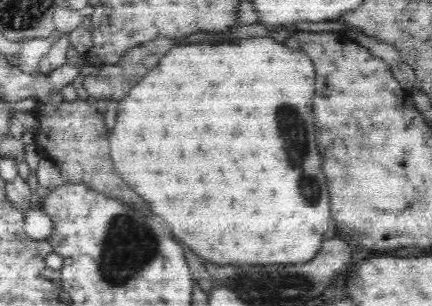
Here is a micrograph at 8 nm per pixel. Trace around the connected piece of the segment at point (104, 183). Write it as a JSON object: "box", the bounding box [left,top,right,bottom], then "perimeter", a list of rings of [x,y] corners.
{"box":[34,100,146,208],"perimeter":[[[84,100],[64,101],[58,110],[50,104],[40,104],[34,109],[34,114],[39,122],[39,131],[34,133],[34,144],[43,158],[48,158],[60,169],[63,182],[85,183],[108,198],[122,198],[123,202],[140,202],[142,208],[146,208],[140,196],[126,188],[124,179],[112,166],[104,118],[94,106],[90,106]]]}

